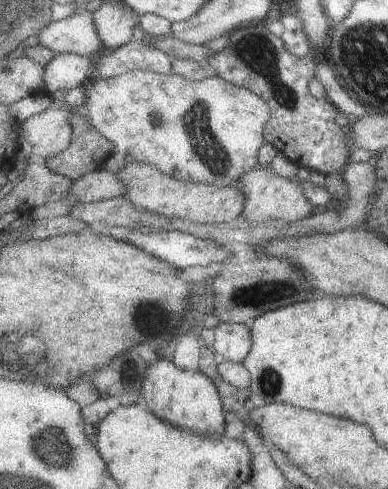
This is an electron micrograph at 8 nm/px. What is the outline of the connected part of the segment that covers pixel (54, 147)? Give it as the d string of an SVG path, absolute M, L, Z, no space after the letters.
M66 106L48 109L20 123L22 140L31 145L29 156L51 159L71 145L73 126L69 116L73 112L70 109Z

